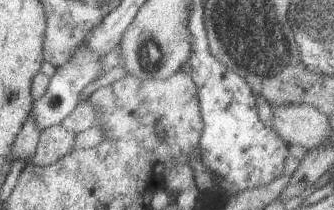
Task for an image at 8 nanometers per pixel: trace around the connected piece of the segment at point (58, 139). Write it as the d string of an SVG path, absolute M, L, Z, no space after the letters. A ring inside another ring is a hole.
M62 125L51 126L39 132L37 147L29 159L34 166L48 166L73 151L76 133Z

